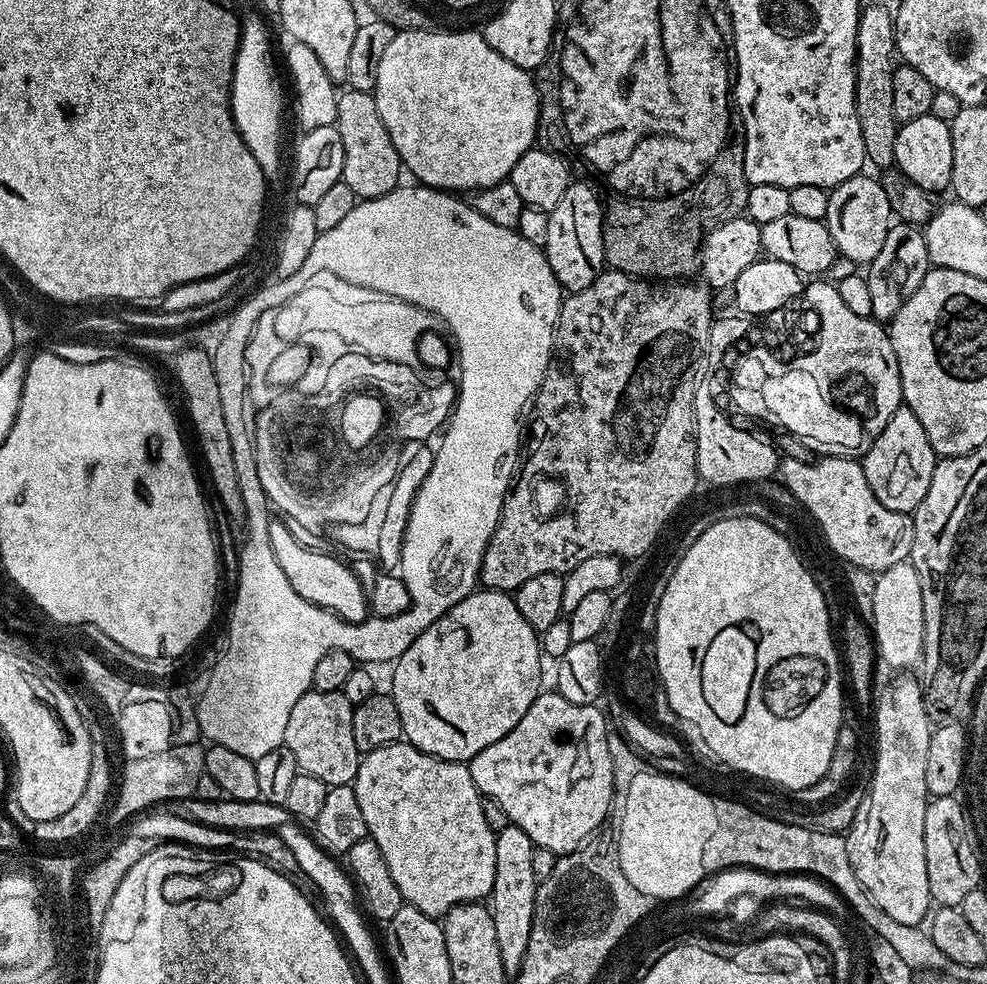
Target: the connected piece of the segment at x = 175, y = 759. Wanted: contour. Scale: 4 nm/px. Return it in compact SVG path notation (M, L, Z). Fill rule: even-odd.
M199 743L194 744L187 744L186 746L178 746L177 748L171 748L170 750L166 750L162 754L150 754L150 758L138 758L137 760L128 760L127 763L125 763L124 768L124 777L119 777L118 780L118 788L120 784L120 797L116 800L116 809L113 810L112 816L116 820L124 820L127 818L127 816L135 817L137 814L143 813L145 810L143 808L148 808L151 806L151 804L160 804L163 805L165 802L169 802L172 800L187 800L189 797L195 797L196 794L196 787L198 786L198 778L200 777L204 770L204 748L201 747Z

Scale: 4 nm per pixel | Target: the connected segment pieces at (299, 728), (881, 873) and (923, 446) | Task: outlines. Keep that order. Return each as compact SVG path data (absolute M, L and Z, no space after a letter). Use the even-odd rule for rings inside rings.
M309 690L298 698L298 702L294 702L294 710L290 710L290 719L286 722L283 747L294 754L294 762L298 762L300 771L322 778L329 788L352 784L358 774L362 753L358 746L354 746L353 707L343 691Z
M904 674L901 676L904 677L902 677L901 680L894 681L881 696L879 693L878 699L875 701L876 769L872 772L872 785L867 785L866 798L858 806L858 814L854 818L851 828L849 828L846 833L846 839L848 842L850 866L858 878L861 888L867 892L869 898L871 898L879 908L886 914L890 914L890 918L894 918L894 922L903 922L906 926L914 926L915 924L923 925L925 923L926 917L929 915L930 909L934 904L932 895L930 894L930 882L926 878L926 842L924 841L924 835L922 834L923 828L926 827L926 806L930 799L928 791L926 790L926 754L930 750L930 738L932 737L934 724L924 707L924 690L921 681L917 679L917 677L915 680L915 678L912 677L912 674Z
M901 407L886 422L882 434L868 451L863 453L862 463L866 482L870 482L870 490L874 490L874 498L886 506L886 510L915 513L916 507L926 498L926 490L930 490L930 478L936 469L938 457L930 446L930 438L926 438L926 430L922 430L922 422L914 410Z

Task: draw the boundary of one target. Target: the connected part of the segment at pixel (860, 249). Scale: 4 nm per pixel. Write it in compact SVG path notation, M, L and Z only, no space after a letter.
M861 172L829 191L824 223L833 238L837 253L858 266L866 266L882 250L892 225L892 217L892 207L879 179Z

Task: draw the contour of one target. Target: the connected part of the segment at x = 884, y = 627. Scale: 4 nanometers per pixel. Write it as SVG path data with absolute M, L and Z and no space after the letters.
M911 562L890 566L876 577L877 586L874 587L874 614L870 627L876 641L876 651L879 659L884 660L892 668L912 670L921 663L924 655L924 611L922 610L922 582L918 582L918 570L914 570Z

